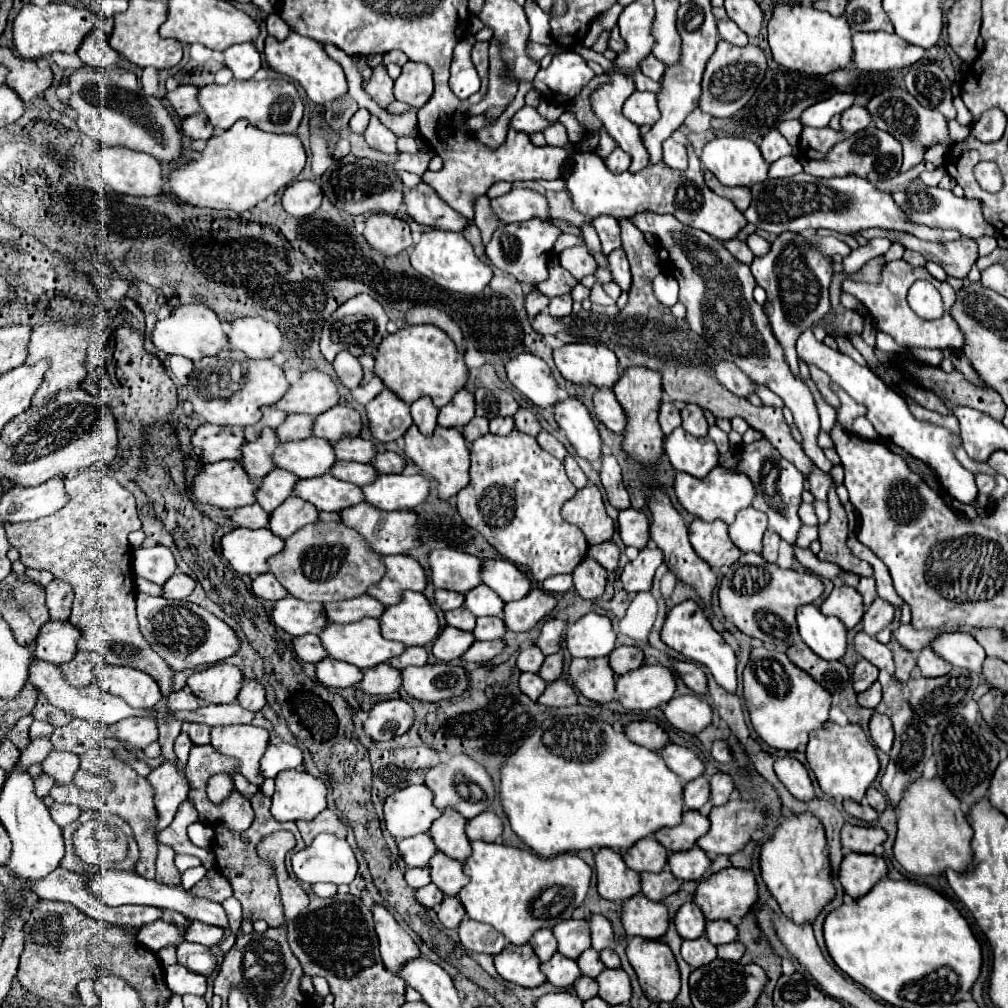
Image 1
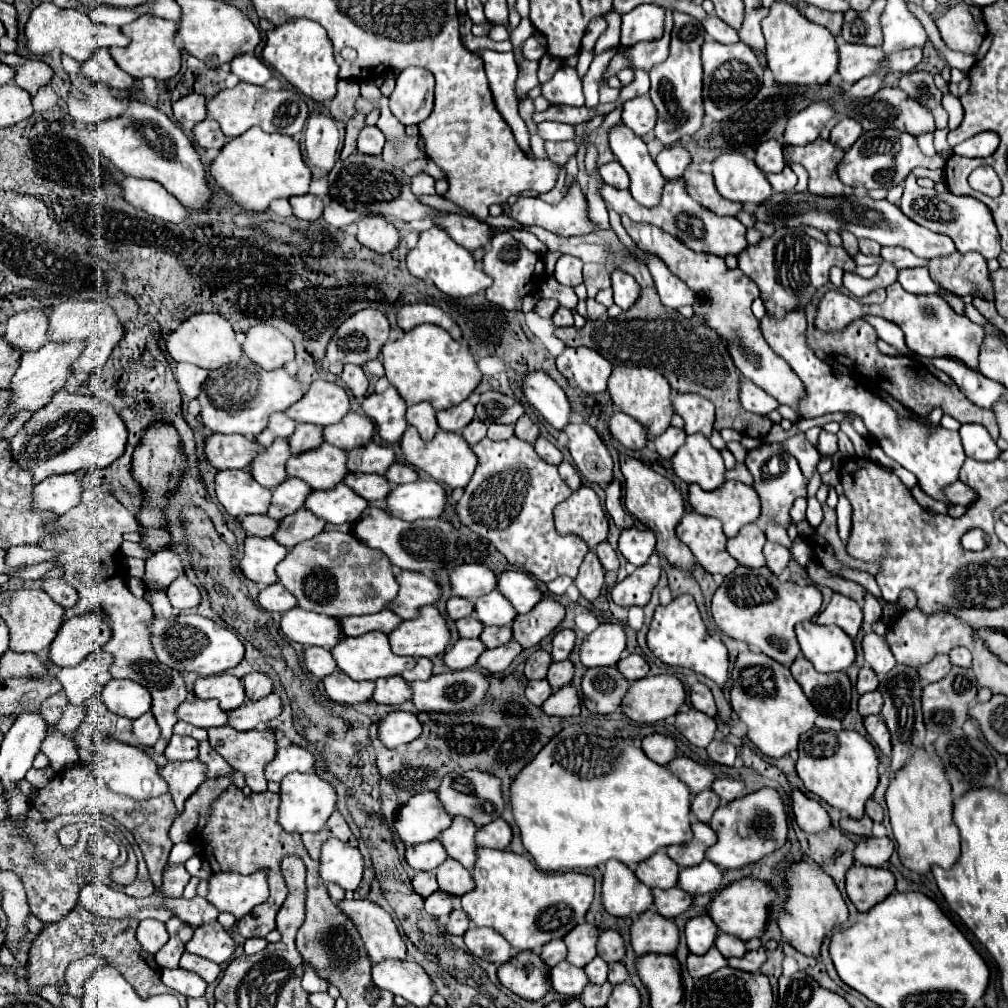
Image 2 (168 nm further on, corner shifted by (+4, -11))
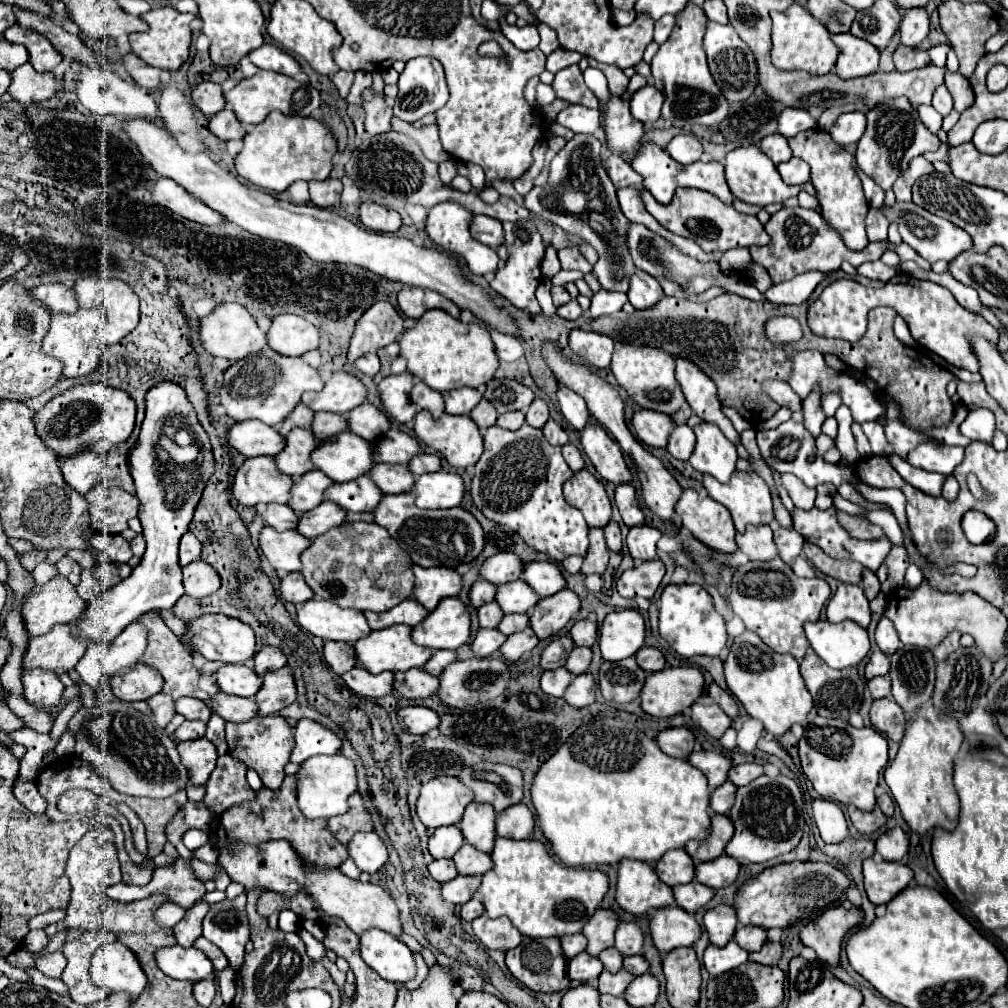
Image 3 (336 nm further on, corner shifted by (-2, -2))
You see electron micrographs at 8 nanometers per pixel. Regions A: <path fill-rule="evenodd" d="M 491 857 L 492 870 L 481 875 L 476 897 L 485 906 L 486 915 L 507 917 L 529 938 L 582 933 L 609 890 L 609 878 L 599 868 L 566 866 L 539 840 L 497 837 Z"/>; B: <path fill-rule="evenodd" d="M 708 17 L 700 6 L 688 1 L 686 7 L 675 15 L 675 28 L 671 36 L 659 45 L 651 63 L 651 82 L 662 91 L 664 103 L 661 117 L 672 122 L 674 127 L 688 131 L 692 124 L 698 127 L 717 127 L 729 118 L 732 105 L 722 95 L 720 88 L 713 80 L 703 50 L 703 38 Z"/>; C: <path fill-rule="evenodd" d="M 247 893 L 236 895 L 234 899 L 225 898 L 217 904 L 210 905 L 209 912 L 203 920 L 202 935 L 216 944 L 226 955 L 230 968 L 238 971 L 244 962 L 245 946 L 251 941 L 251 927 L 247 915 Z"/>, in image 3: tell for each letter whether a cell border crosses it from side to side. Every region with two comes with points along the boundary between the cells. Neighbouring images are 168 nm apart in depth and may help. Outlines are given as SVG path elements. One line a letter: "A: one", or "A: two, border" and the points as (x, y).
A: one
B: one
C: one

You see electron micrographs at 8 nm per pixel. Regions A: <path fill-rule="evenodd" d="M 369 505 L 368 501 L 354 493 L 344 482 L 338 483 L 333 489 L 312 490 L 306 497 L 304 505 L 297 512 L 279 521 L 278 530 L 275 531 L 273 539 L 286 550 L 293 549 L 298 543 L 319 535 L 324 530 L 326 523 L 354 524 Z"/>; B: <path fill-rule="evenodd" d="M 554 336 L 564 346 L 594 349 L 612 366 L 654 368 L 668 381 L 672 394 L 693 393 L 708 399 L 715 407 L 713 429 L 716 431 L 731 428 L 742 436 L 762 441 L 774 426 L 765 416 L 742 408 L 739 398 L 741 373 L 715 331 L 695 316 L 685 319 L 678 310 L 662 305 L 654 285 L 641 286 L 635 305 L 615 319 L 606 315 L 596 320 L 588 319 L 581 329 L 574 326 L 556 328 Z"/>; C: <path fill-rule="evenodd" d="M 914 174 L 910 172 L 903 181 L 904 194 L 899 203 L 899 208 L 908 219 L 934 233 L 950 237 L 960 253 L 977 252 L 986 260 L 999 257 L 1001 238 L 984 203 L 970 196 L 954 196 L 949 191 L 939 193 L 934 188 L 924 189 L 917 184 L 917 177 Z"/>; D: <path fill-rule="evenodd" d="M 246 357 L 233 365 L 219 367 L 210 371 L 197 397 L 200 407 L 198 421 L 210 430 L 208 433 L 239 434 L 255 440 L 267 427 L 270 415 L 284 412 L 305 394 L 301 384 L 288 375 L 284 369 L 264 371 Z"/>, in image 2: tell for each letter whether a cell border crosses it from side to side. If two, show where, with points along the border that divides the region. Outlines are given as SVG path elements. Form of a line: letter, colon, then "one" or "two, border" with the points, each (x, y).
A: two, border (302, 506), (314, 514), (326, 522)
B: one
C: one
D: one

